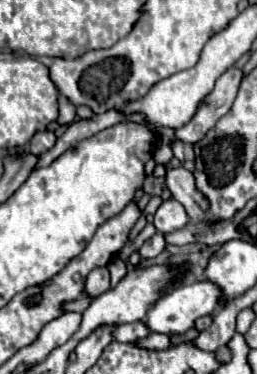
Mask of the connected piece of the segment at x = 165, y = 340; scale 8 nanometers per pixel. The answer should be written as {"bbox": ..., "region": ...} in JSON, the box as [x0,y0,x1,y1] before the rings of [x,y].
{"bbox":[137,334,171,350],"region":[[[151,334],[143,340],[137,340],[137,346],[143,346],[143,348],[155,348],[155,350],[169,350],[171,348],[171,338],[169,334]]]}

